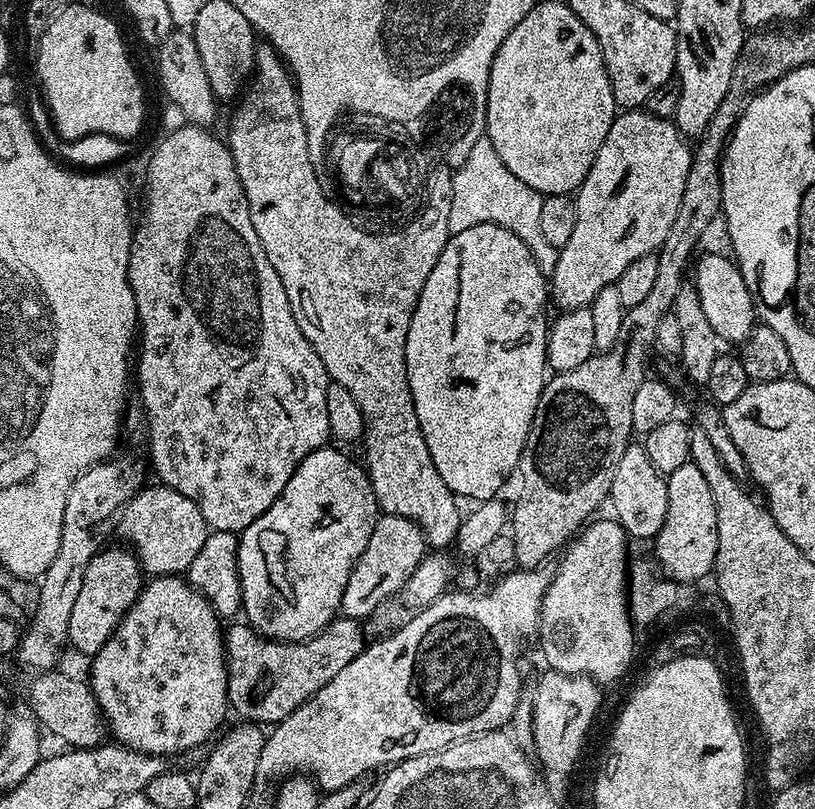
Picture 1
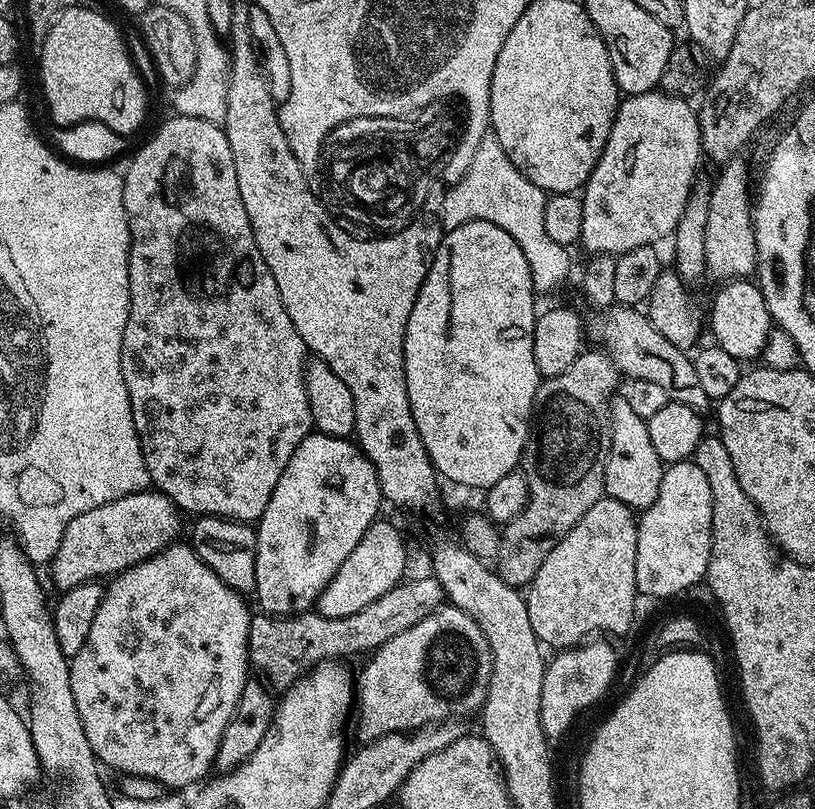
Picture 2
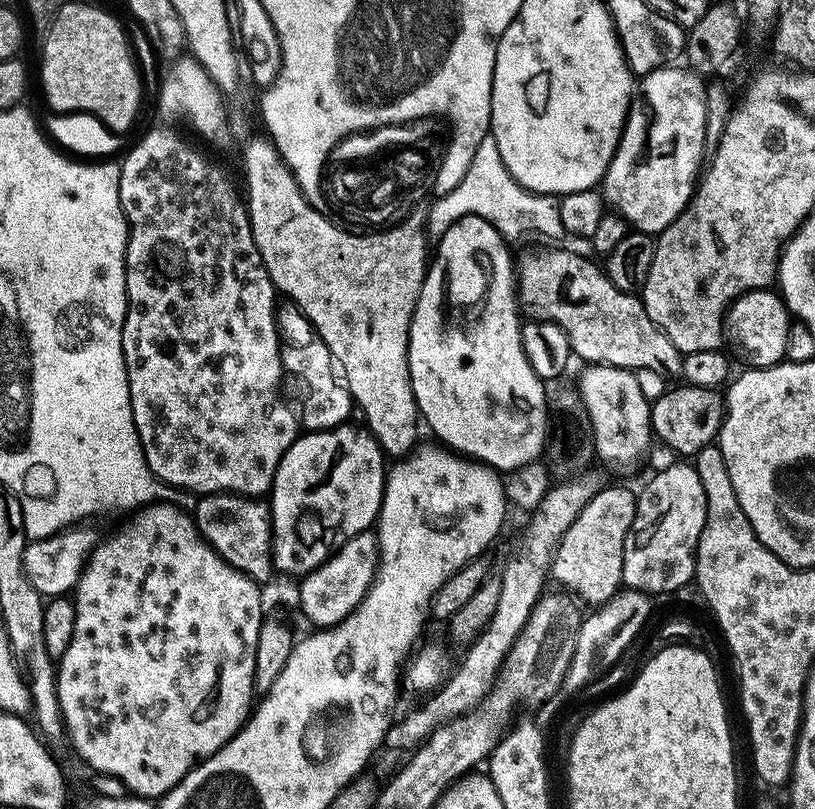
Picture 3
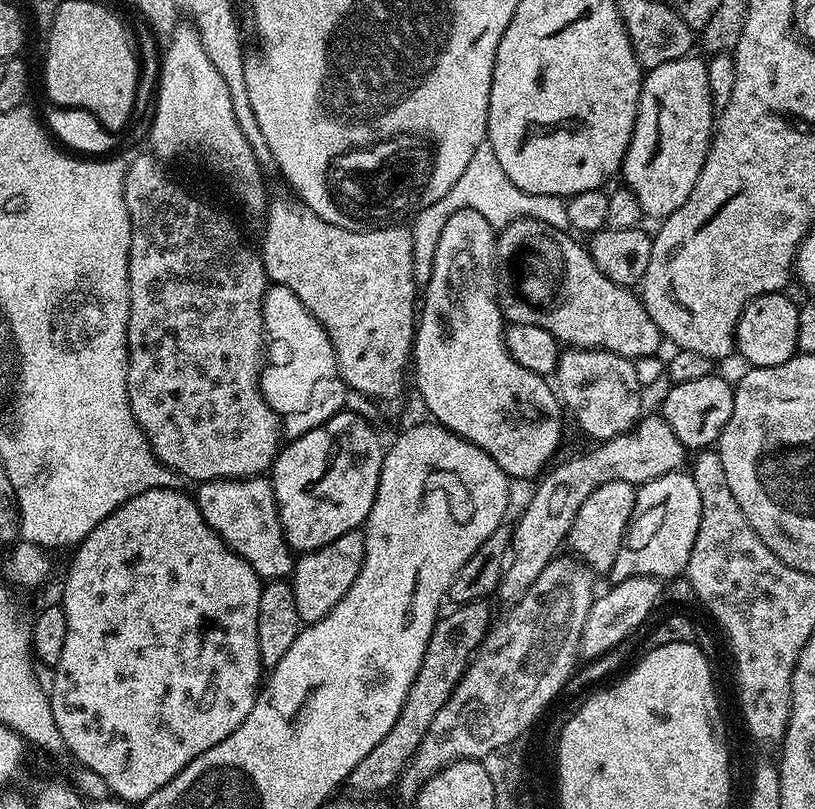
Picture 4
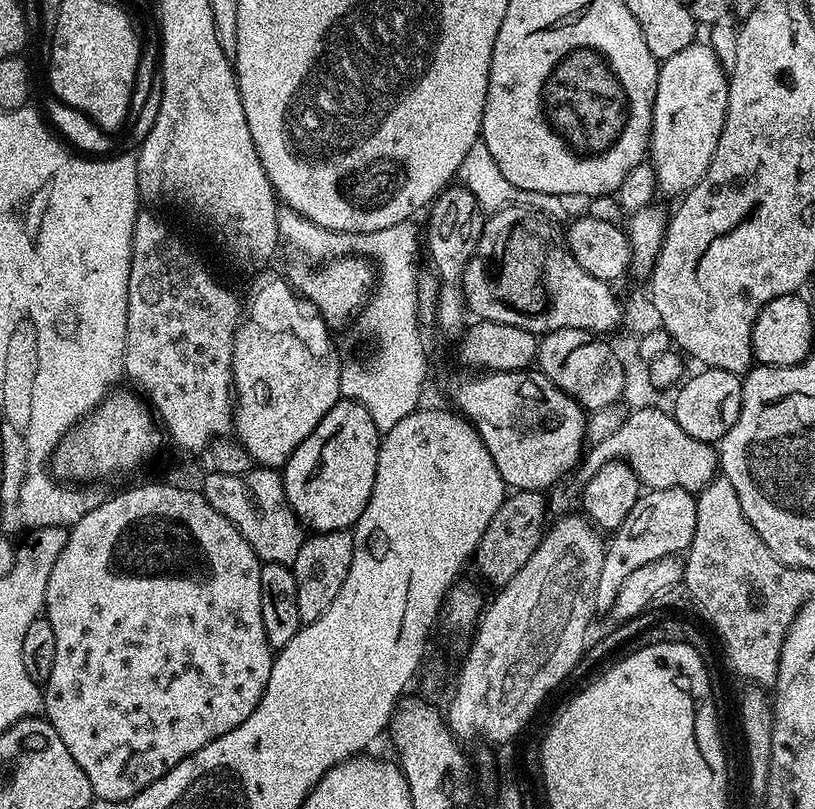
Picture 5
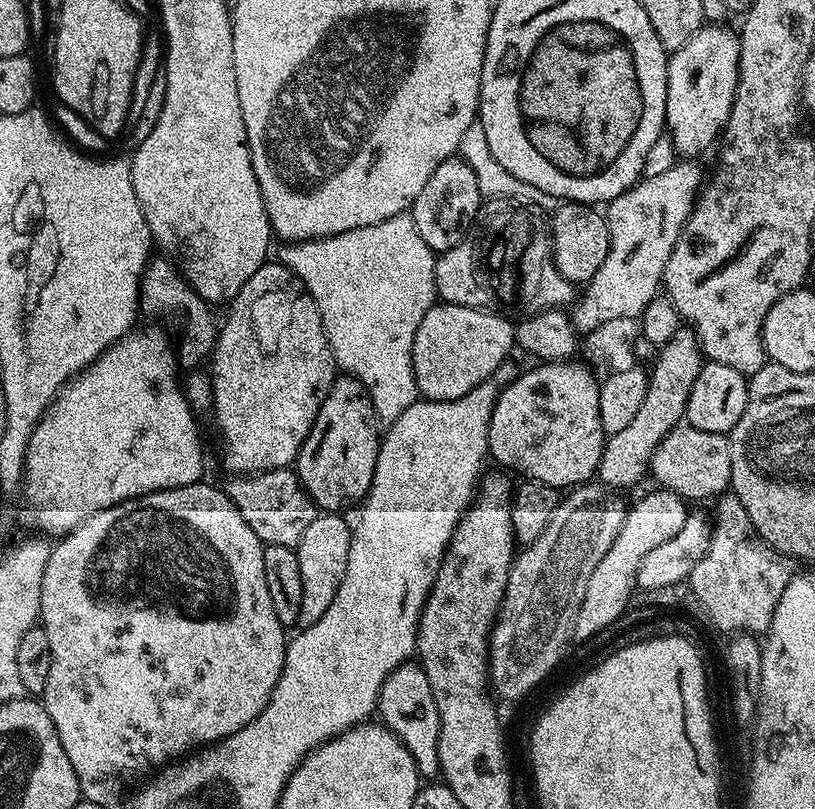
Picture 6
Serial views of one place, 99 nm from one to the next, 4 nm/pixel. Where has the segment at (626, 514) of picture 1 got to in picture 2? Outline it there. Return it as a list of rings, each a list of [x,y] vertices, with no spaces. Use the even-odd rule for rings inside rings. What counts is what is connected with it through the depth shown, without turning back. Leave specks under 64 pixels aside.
[[[627,398],[613,399],[610,404],[608,461],[604,471],[604,491],[627,508],[643,510],[654,502],[666,465],[658,458],[654,442],[650,442],[648,422],[639,416]]]

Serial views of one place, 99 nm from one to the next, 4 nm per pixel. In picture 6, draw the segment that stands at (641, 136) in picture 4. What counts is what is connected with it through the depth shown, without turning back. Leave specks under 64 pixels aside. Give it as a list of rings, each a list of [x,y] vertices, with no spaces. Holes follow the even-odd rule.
[[[708,24],[700,28],[686,46],[669,55],[664,122],[667,135],[671,136],[675,151],[681,157],[696,158],[712,143],[715,145],[730,118],[740,77],[740,38],[730,29]]]

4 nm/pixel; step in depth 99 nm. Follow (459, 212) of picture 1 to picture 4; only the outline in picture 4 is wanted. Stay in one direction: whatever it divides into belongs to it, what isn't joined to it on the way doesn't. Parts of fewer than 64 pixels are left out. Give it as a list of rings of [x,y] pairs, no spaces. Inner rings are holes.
[[[488,143],[478,146],[474,150],[474,155],[470,158],[466,170],[462,170],[458,182],[450,186],[447,194],[442,194],[438,202],[425,204],[419,209],[416,221],[410,224],[412,234],[412,261],[414,262],[414,278],[417,285],[424,286],[428,282],[428,273],[432,266],[432,259],[438,250],[438,238],[442,238],[442,226],[446,226],[446,218],[454,214],[460,208],[469,208],[478,210],[486,222],[490,222],[493,230],[505,228],[510,222],[515,220],[537,220],[546,222],[555,228],[567,229],[568,223],[568,206],[567,203],[559,196],[535,196],[510,182],[506,178],[506,170],[498,166],[498,154]]]

